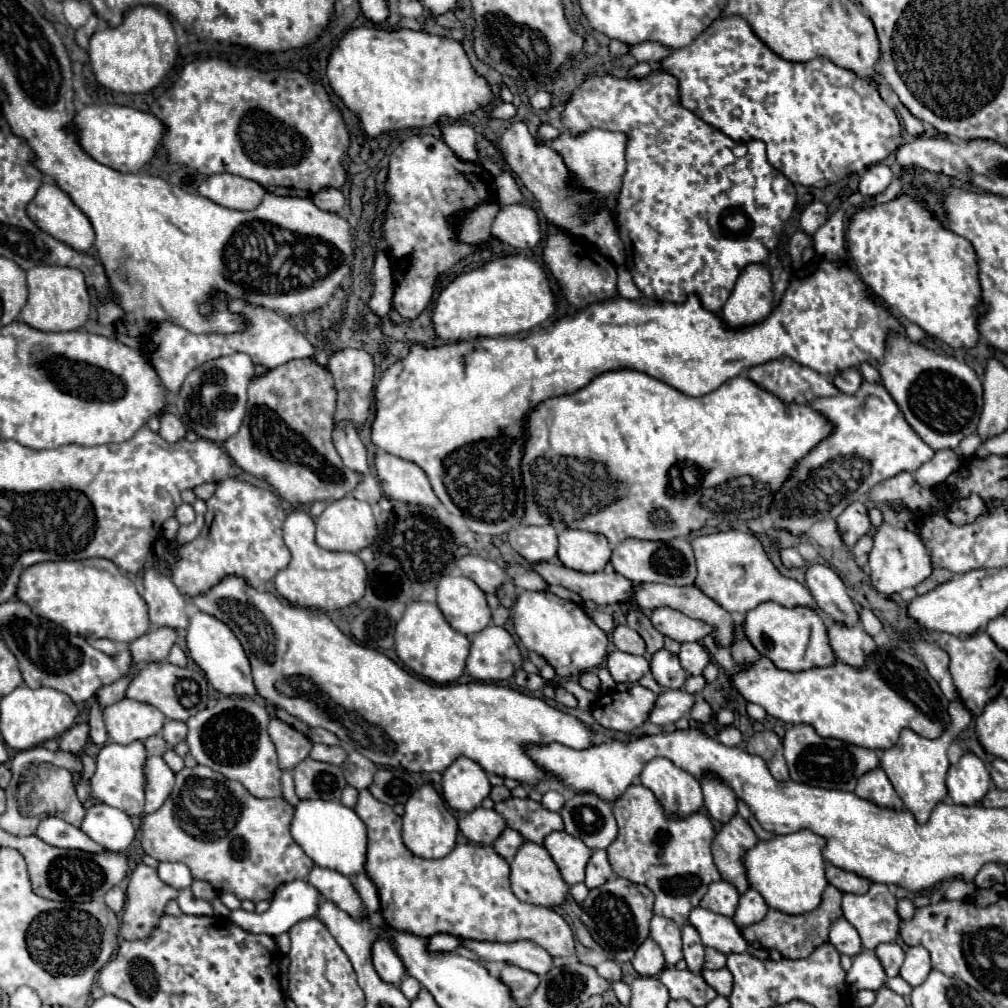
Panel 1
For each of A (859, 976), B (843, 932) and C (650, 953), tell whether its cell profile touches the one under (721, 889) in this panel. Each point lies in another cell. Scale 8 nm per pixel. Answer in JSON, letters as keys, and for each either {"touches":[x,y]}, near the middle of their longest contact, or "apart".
{"A":"apart","B":"apart","C":"apart"}

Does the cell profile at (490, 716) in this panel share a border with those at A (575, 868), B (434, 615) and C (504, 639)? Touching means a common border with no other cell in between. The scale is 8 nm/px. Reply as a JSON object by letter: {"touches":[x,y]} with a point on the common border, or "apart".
{"A":"apart","B":{"touches":[426,678]},"C":{"touches":[488,682]}}

